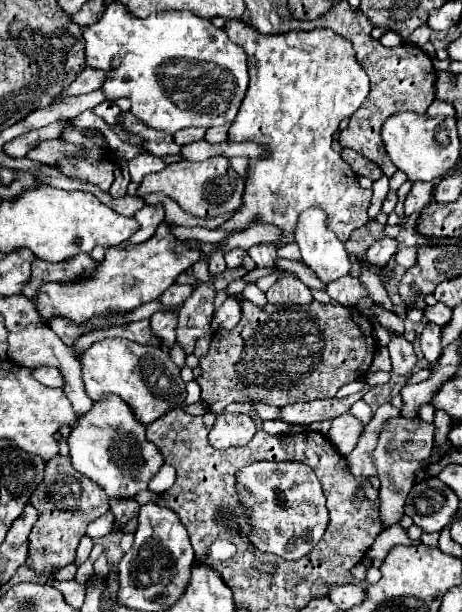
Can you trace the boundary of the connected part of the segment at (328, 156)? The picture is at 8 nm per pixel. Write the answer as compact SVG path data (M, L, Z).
M226 20L226 22L224 22L224 32L228 34L228 38L230 38L234 44L240 44L240 46L244 48L246 58L248 58L248 68L250 68L248 92L246 92L246 98L244 98L244 102L242 102L242 106L240 106L240 112L238 112L234 124L230 126L230 136L228 136L228 140L230 140L230 142L246 142L246 140L250 140L250 142L266 144L266 146L270 148L270 156L264 158L264 160L250 160L250 172L248 172L248 178L246 178L244 202L242 202L242 206L238 208L238 212L234 214L234 218L228 220L228 222L222 226L222 230L244 230L244 228L248 228L248 226L252 224L254 218L260 218L262 224L274 224L274 226L278 226L278 228L284 230L284 238L276 244L276 246L284 246L284 244L288 244L288 242L294 242L294 228L296 228L296 222L298 222L300 212L304 212L304 210L310 208L310 206L320 206L322 210L328 212L328 226L330 226L330 230L334 230L336 237L341 242L345 243L356 228L364 226L364 224L370 220L368 214L366 214L366 210L368 210L370 198L372 198L372 190L360 188L360 186L356 184L356 174L352 172L352 168L348 168L348 164L342 160L342 156L340 156L338 152L332 150L332 134L338 130L338 126L340 126L340 122L342 122L344 118L350 118L350 116L360 108L360 104L366 100L366 96L368 96L368 92L370 92L368 76L366 76L366 72L362 70L362 66L360 66L358 60L356 60L356 52L354 52L354 48L352 48L352 42L346 40L346 38L342 38L342 36L338 36L338 34L334 34L330 28L314 28L314 30L310 30L310 32L300 32L300 30L296 30L296 32L274 34L274 36L258 36L258 32L256 32L248 22L244 22L244 20Z

